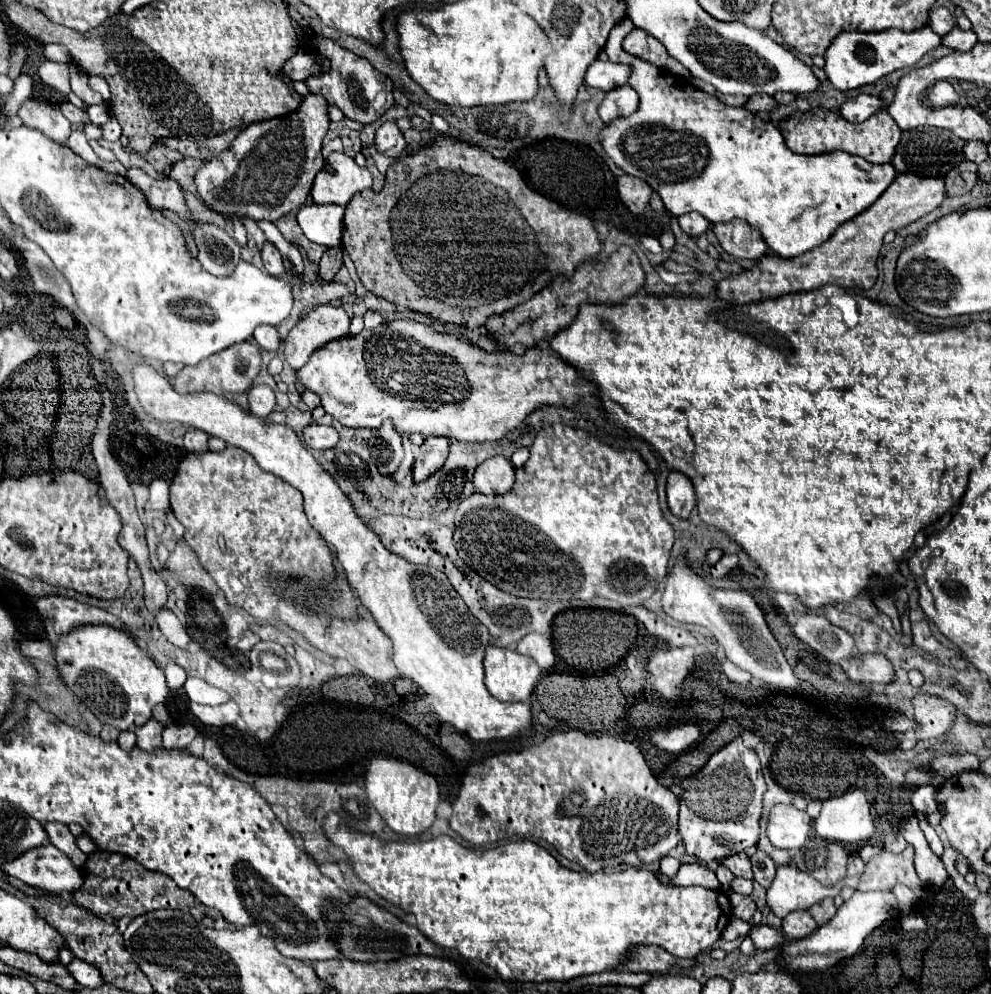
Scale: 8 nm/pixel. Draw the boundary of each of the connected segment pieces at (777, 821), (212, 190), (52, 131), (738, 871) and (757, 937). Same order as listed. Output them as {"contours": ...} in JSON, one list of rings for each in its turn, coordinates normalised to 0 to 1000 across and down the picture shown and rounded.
{"contours":[[[[782,810],[774,828],[774,842],[786,854],[808,854],[816,842],[818,822],[800,810]]],[[[312,94],[306,98],[304,106],[296,114],[292,114],[288,118],[275,118],[269,122],[249,126],[239,136],[239,140],[233,144],[231,150],[227,150],[225,154],[207,162],[205,168],[197,174],[199,194],[203,196],[207,208],[221,214],[223,218],[237,216],[241,220],[255,220],[255,222],[267,220],[267,222],[277,224],[280,220],[288,218],[290,214],[300,212],[308,204],[308,200],[316,188],[318,176],[328,166],[328,160],[324,156],[324,144],[326,144],[330,130],[332,130],[330,102],[324,96]]],[[[29,100],[21,106],[19,118],[23,120],[25,128],[37,130],[43,136],[47,136],[49,140],[53,140],[62,146],[68,146],[68,140],[72,136],[72,126],[64,118],[64,114],[58,106],[51,106],[47,102]]],[[[754,858],[738,860],[738,862],[730,864],[728,870],[732,870],[734,874],[738,874],[738,878],[740,878],[742,882],[752,882],[752,884],[758,884],[758,882],[760,882],[760,878],[758,878],[758,868],[756,868]]],[[[762,929],[758,931],[756,943],[760,945],[760,949],[762,949],[764,955],[776,955],[776,953],[780,953],[780,951],[788,951],[788,949],[794,947],[788,937],[784,937],[784,935],[774,935],[772,931],[762,931]]]]}

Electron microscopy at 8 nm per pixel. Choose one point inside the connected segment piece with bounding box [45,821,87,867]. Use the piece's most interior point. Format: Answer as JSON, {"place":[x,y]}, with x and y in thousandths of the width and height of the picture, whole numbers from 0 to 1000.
{"place":[60,840]}

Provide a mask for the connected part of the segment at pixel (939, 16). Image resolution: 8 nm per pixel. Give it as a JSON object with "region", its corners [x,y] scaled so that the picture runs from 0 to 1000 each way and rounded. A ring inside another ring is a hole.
{"region":[[[954,7],[943,9],[937,17],[937,27],[943,29],[943,33],[948,33],[950,37],[954,37],[962,29],[962,19],[960,19],[958,9],[954,9]]]}

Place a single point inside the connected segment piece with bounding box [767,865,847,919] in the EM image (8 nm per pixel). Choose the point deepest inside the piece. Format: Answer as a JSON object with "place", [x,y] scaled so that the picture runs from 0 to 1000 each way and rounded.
{"place":[799,894]}

